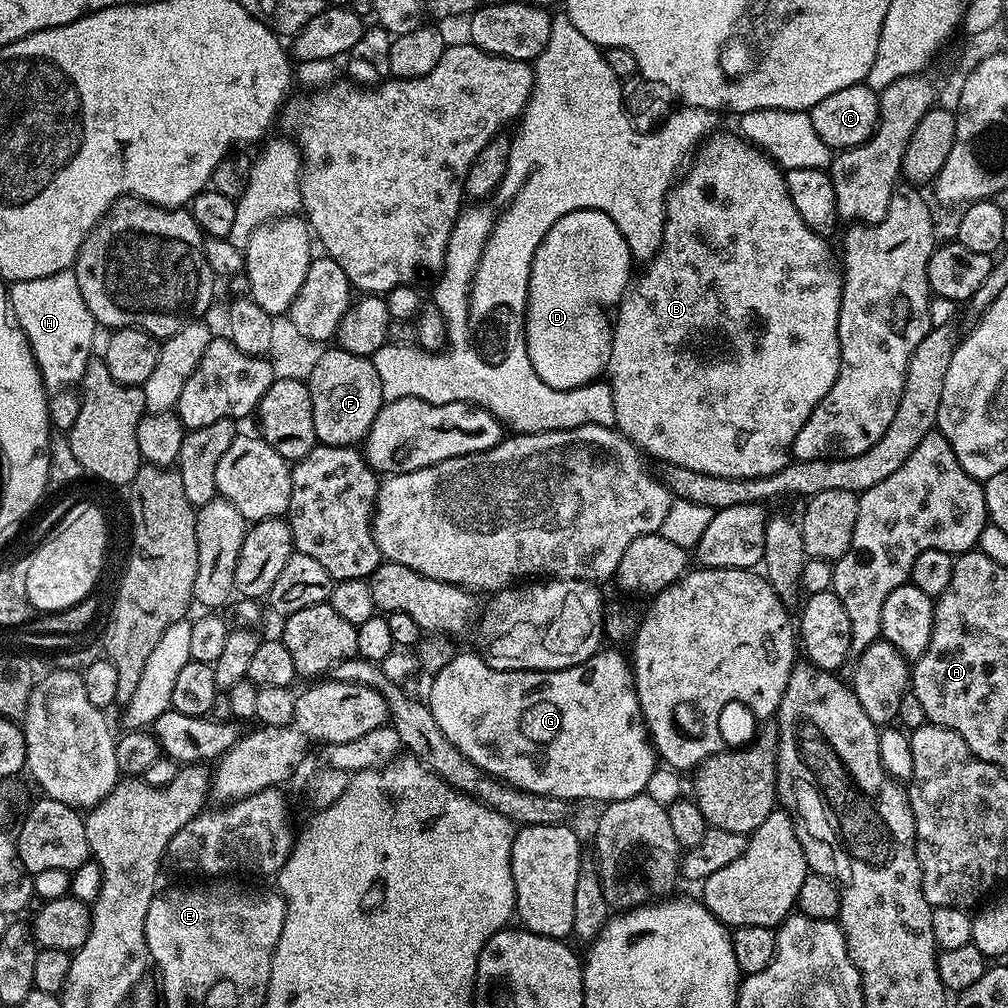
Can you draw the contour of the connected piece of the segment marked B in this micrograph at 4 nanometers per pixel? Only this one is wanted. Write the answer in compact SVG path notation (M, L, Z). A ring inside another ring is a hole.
M722 132L709 135L700 144L686 171L672 185L665 202L665 226L660 248L654 259L647 261L645 268L648 269L635 277L630 291L620 301L620 313L617 316L615 313L606 380L612 385L614 394L615 427L653 461L686 466L686 470L698 470L718 478L762 478L766 474L781 472L790 463L798 430L806 426L806 418L814 414L814 406L830 394L830 386L834 386L840 373L838 314L842 276L837 265L836 268L832 265L829 241L810 230L810 226L802 222L802 214L798 214L794 202L790 202L784 172L779 164L742 135L731 136Z

